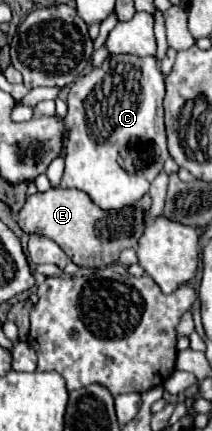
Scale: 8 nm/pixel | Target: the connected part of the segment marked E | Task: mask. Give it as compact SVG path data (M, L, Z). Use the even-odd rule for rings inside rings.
M49 188L47 192L37 192L25 200L17 214L17 222L27 234L43 234L57 242L77 266L99 268L115 264L125 248L133 248L139 242L145 230L145 214L149 212L149 206L151 196L145 194L133 206L101 210L83 190Z

